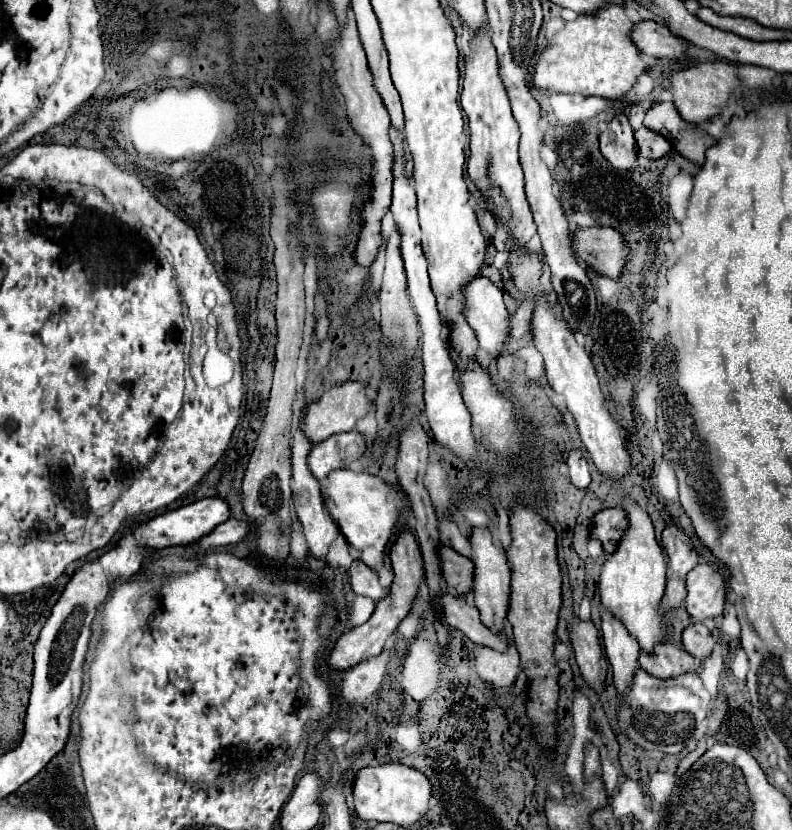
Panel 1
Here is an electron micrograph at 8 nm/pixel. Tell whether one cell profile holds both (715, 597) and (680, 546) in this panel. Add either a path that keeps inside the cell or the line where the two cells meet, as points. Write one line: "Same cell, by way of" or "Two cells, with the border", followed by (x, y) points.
Two cells, with the border (683, 604), (688, 593), (686, 586), (687, 575), (689, 574), (689, 571), (692, 571), (702, 560)

